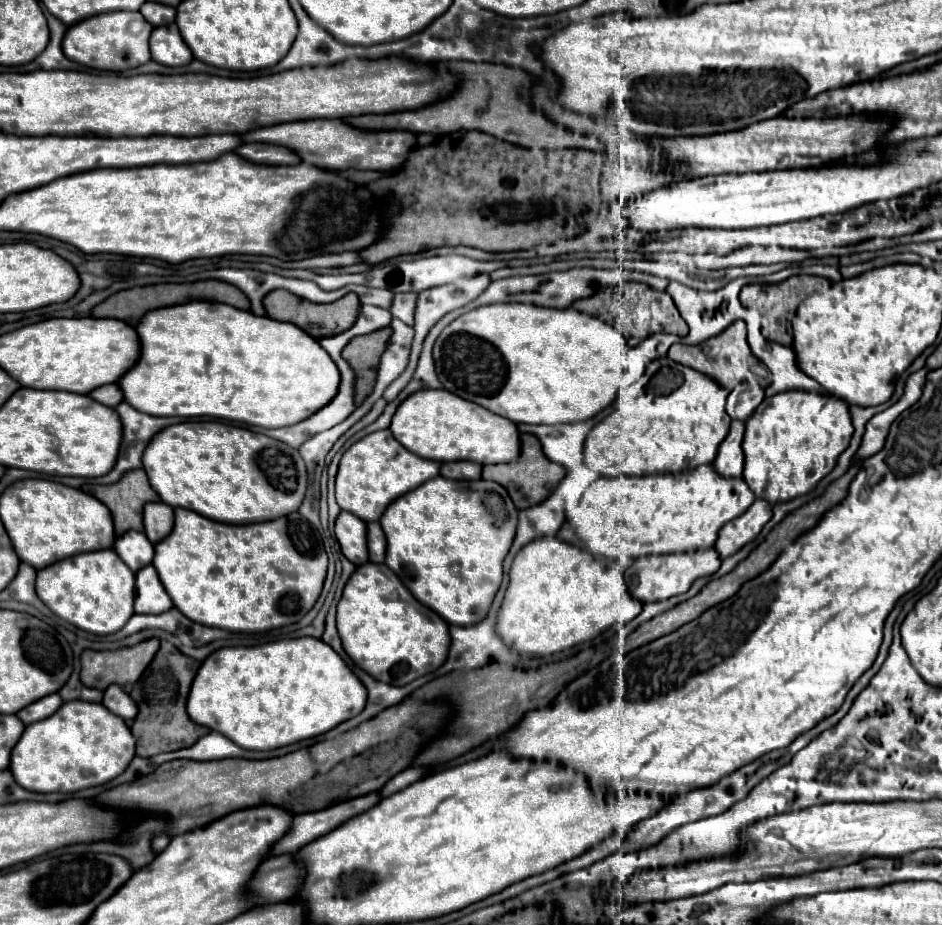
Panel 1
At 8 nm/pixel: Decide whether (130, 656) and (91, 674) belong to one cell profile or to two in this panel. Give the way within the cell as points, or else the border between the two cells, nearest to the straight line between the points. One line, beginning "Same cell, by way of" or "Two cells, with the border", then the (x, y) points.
Same cell, by way of (110, 661)

